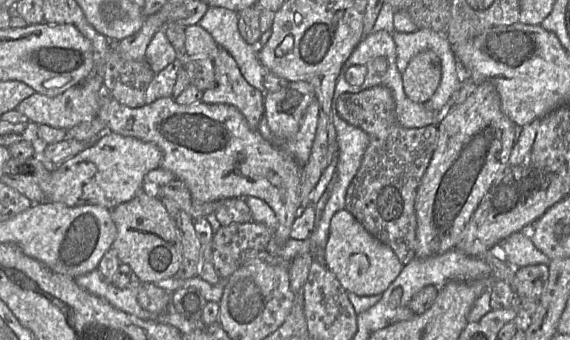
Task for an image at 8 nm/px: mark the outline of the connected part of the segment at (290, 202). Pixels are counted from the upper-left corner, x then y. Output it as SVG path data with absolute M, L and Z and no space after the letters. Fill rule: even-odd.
M103 83L101 90L97 93L87 91L79 85L74 86L54 97L49 97L43 94L34 92L32 95L22 100L18 104L16 109L19 112L21 112L23 115L25 115L27 119L31 122L34 122L36 124L45 124L53 128L60 128L64 130L68 130L79 123L88 122L94 118L100 118L105 124L105 131L107 132L113 132L123 136L130 136L145 142L153 143L160 149L162 154L160 167L172 172L175 175L176 179L183 181L185 185L188 187L188 189L190 190L194 199L201 202L210 202L210 201L220 201L220 200L226 200L226 199L232 199L232 198L237 198L237 199L244 199L247 197L260 198L263 201L265 201L273 209L273 211L276 214L276 217L278 220L278 226L274 230L274 239L276 240L278 246L282 247L290 239L292 224L297 214L301 210L300 184L301 184L301 177L302 177L302 166L291 155L284 152L274 143L263 138L258 130L251 128L248 122L246 121L245 117L241 114L241 112L232 105L208 104L203 101L194 103L191 105L180 105L179 103L175 101L175 98L162 97L151 103L146 103L141 107L130 108L126 105L121 104L116 99L114 99L110 95L109 91L104 87L104 83Z

